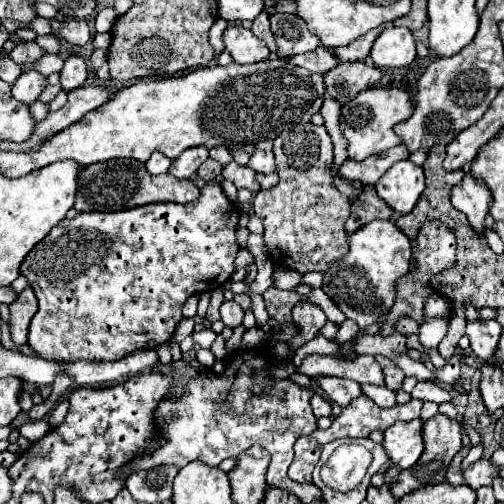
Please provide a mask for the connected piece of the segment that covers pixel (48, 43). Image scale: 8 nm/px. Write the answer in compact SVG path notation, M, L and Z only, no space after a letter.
M53 34L37 36L37 44L41 46L45 52L51 52L51 54L57 54L57 52L59 52L59 40L57 40Z

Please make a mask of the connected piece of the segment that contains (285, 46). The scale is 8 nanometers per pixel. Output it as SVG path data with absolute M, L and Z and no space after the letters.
M273 14L271 32L277 40L279 58L291 58L303 52L311 52L319 46L319 38L311 34L305 22L295 14Z

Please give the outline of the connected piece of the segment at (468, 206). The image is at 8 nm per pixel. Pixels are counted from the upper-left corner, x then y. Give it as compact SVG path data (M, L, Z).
M465 174L461 184L451 190L451 204L467 216L477 236L485 236L485 216L489 214L491 192L481 182Z

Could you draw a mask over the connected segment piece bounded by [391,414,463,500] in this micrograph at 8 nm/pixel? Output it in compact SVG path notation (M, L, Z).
M435 414L433 418L425 420L423 422L423 444L425 444L425 450L423 450L421 458L411 468L401 470L395 476L395 484L391 484L391 494L395 494L395 500L401 500L405 494L409 494L409 492L413 492L417 488L445 482L445 472L447 472L453 456L461 450L461 438L463 438L461 422L457 422L457 420L453 420L453 418L445 416L445 414Z

